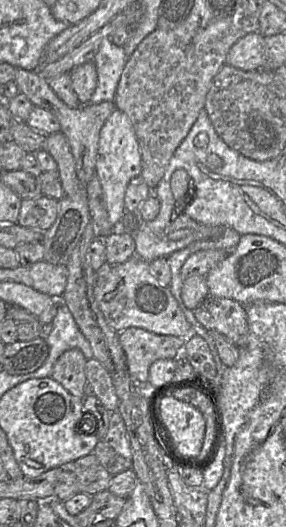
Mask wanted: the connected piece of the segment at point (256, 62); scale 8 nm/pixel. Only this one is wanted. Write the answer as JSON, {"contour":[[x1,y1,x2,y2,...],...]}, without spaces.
{"contour":[[252,32,240,38,228,51,226,64,243,71,266,68,264,36]]}

